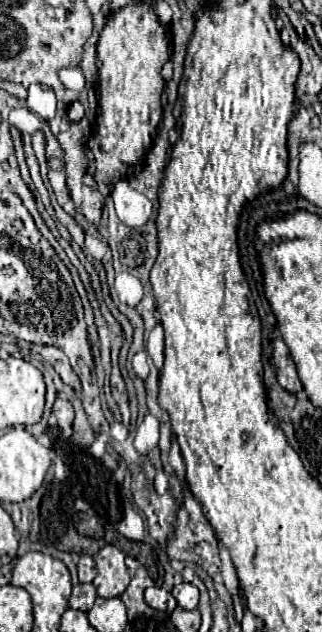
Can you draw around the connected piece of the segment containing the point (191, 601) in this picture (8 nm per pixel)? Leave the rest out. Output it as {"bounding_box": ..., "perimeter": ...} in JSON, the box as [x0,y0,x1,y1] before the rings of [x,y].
{"bounding_box":[171,583,199,611],"perimeter":[[[179,583],[179,585],[173,587],[171,593],[175,595],[179,607],[183,607],[183,609],[187,609],[187,611],[197,609],[197,603],[199,603],[199,589],[197,589],[195,585],[191,585],[191,583]]]}

